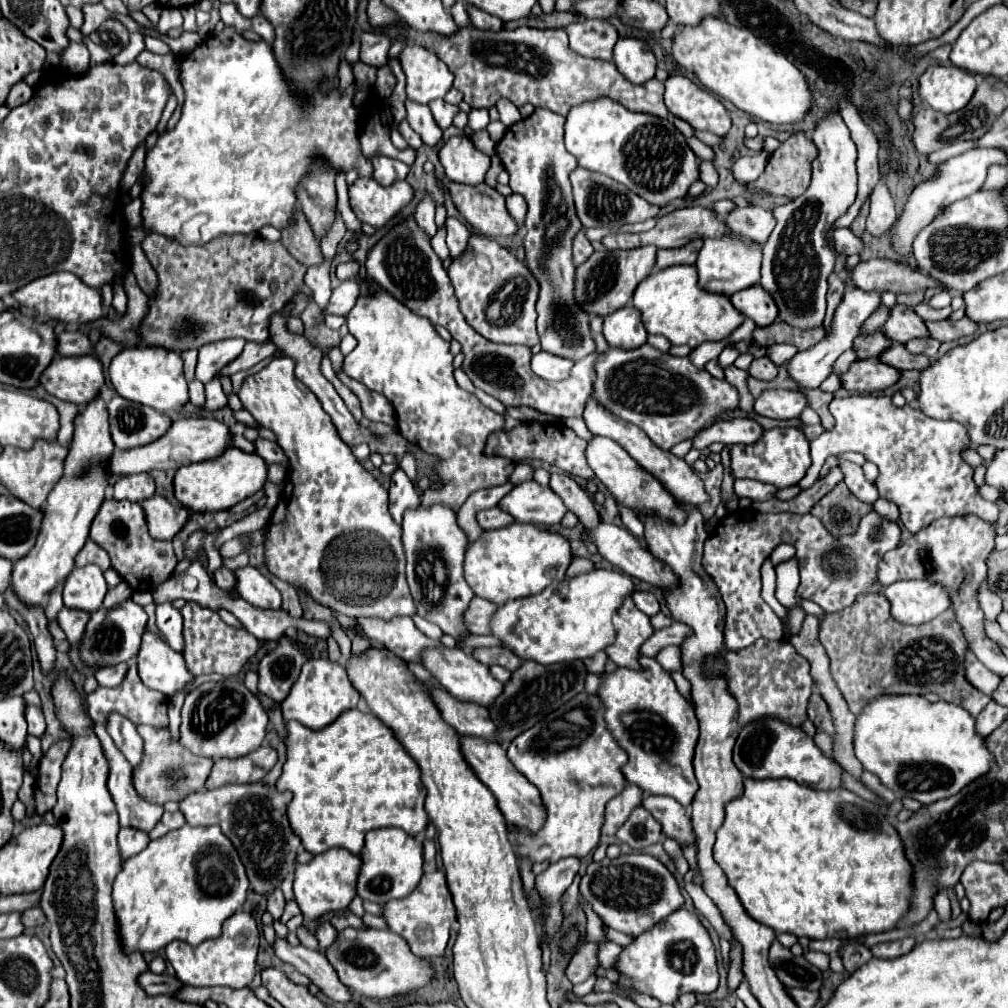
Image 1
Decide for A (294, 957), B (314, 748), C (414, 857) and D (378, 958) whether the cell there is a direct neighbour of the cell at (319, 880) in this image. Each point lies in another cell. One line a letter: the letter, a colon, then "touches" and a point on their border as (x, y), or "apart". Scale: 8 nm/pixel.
A: apart
B: touches (338, 846)
C: touches (357, 874)
D: apart

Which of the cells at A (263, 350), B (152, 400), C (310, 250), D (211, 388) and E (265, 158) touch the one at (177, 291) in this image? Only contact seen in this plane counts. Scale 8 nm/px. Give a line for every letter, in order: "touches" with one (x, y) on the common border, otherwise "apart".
A: touches (255, 342)
B: touches (160, 346)
C: touches (291, 254)
D: apart
E: touches (205, 242)

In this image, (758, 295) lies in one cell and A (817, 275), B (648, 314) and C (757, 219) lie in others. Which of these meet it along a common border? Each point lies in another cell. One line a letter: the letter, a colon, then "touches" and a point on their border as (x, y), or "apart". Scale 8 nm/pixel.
A: touches (772, 299)
B: touches (736, 308)
C: apart

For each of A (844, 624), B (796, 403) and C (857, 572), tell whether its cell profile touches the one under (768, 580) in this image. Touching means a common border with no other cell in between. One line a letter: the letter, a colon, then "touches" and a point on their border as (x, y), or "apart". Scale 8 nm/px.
A: apart
B: apart
C: touches (761, 595)

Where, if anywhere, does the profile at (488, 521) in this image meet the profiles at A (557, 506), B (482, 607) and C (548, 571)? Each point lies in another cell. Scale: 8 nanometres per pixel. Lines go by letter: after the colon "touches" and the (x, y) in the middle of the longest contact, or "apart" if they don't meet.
A: touches (507, 512)
B: apart
C: touches (500, 527)

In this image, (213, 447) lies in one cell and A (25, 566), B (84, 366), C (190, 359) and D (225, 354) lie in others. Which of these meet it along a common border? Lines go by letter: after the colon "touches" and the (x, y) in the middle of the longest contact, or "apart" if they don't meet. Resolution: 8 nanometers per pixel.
A: touches (108, 462)
B: apart
C: apart
D: apart

